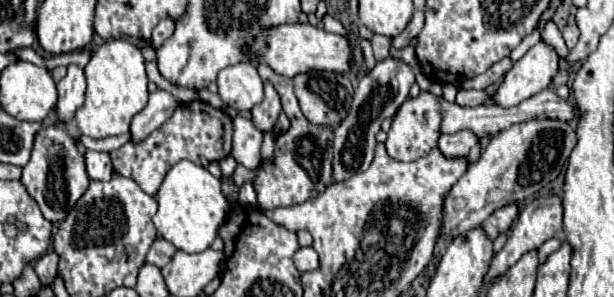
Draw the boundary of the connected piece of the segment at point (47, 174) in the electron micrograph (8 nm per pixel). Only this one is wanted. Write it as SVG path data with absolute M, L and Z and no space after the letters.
M61 125L43 127L35 137L31 159L23 167L21 183L27 187L29 195L39 203L45 219L49 219L51 223L63 221L91 183L85 169L83 153L79 149L79 141L69 135Z

